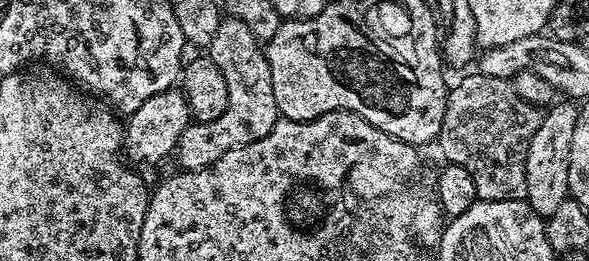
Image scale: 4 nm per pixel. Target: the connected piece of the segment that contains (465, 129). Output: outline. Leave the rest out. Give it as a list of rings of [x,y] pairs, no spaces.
[[[471,73],[447,91],[437,147],[450,165],[465,168],[465,172],[473,176],[478,201],[522,202],[527,196],[525,160],[533,132],[537,132],[543,114],[540,107],[521,100],[508,79]]]

